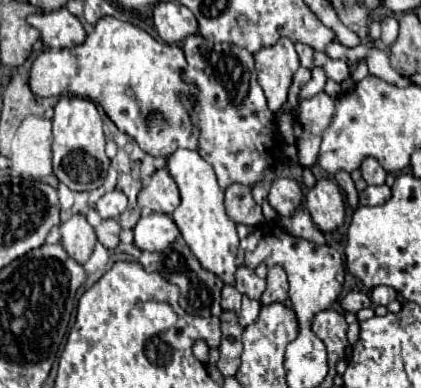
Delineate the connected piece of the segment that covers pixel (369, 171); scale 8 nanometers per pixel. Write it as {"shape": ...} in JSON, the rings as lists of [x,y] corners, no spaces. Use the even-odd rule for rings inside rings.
{"shape":[[[364,158],[360,172],[368,184],[384,184],[384,180],[386,180],[386,170],[374,158]]]}

